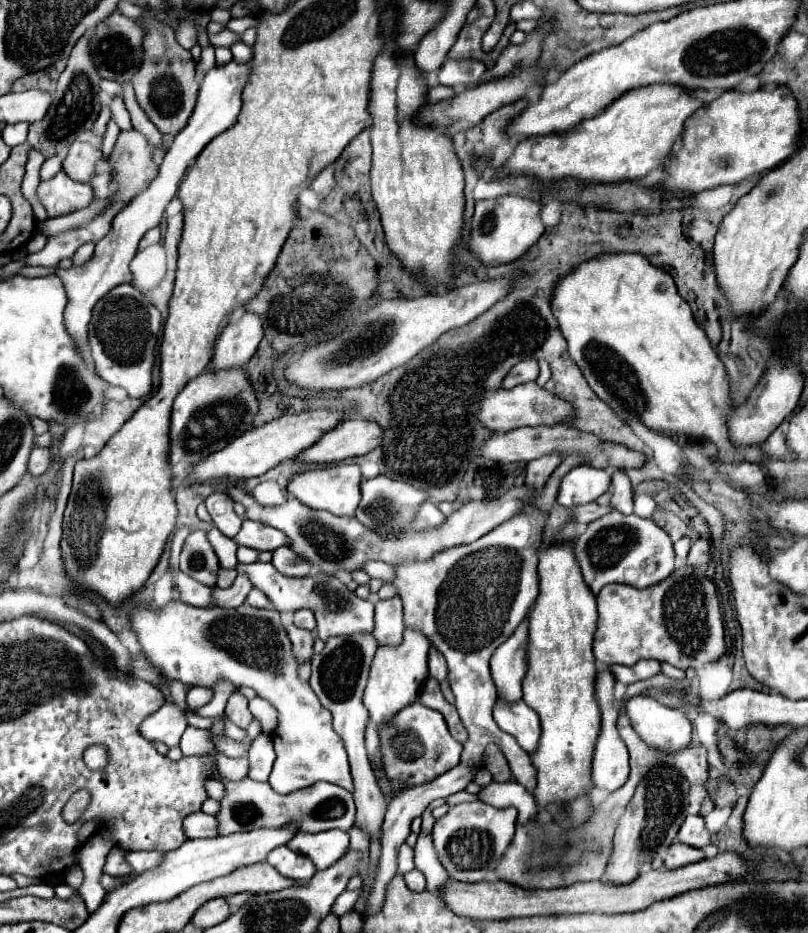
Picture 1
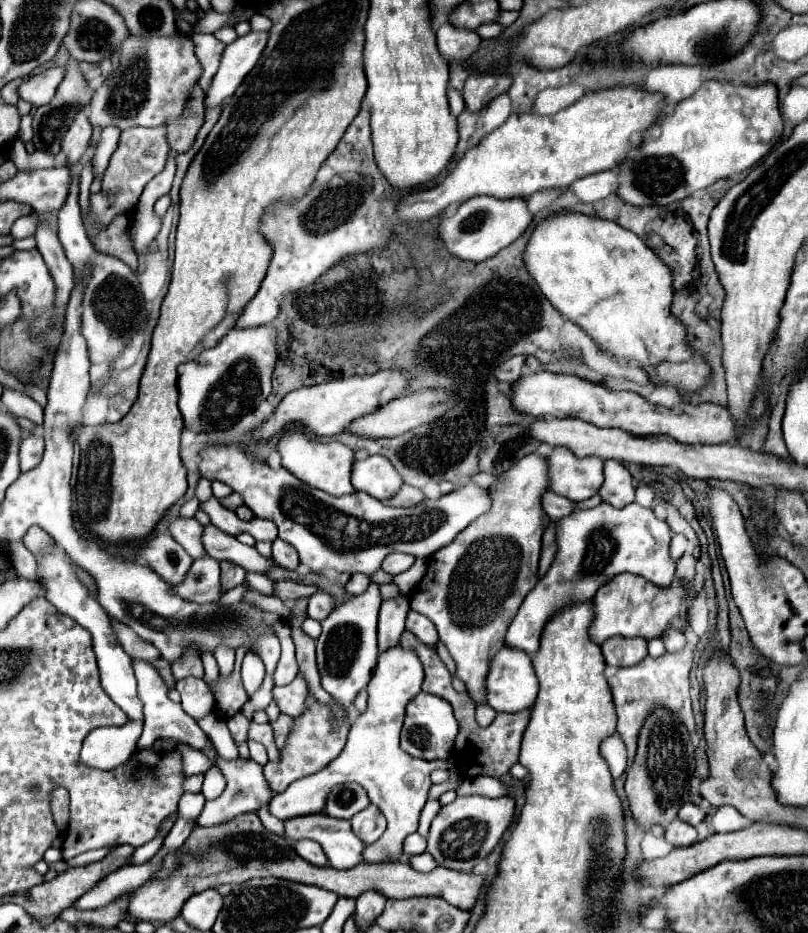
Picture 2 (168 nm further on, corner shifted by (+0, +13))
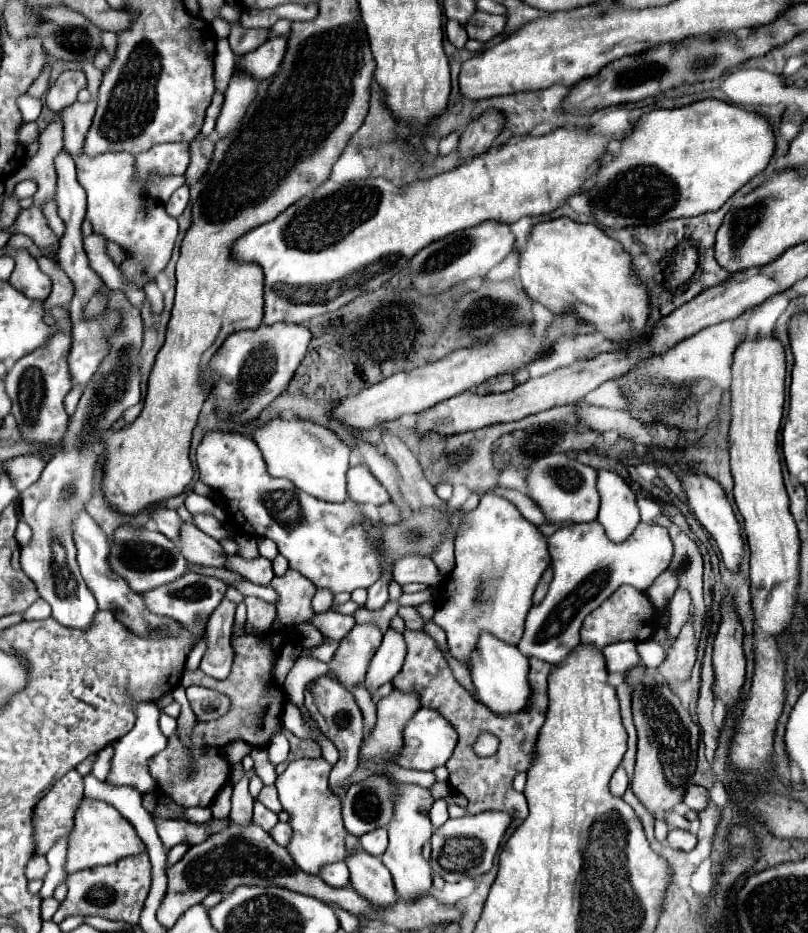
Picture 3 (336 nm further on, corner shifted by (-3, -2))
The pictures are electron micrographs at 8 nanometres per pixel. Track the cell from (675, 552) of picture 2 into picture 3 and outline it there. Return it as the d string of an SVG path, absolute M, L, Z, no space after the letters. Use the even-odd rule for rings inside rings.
M666 570L658 576L658 582L652 584L652 590L646 590L646 596L656 606L656 610L662 610L666 600L672 598L672 594L676 592L676 588L678 588L678 572Z

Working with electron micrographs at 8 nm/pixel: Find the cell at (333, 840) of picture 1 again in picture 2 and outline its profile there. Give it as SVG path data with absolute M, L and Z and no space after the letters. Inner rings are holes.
M321 813L307 817L293 817L285 821L285 837L291 841L315 839L329 857L329 865L335 869L351 869L363 859L363 841L351 831L351 823L345 819L327 817Z

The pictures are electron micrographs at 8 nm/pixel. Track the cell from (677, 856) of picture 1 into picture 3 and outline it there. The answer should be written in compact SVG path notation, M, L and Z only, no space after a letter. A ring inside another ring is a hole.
M672 830L672 832L668 834L666 842L668 842L668 846L674 848L674 850L684 850L684 852L688 852L688 850L692 850L692 848L696 846L696 836L690 834L690 832L686 832L686 830Z

